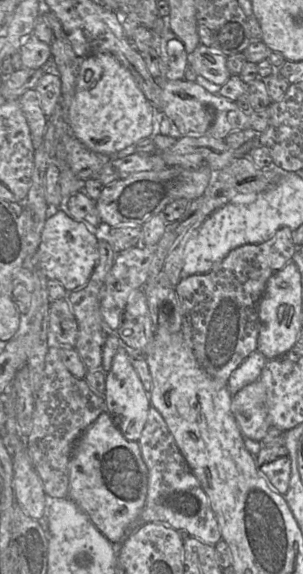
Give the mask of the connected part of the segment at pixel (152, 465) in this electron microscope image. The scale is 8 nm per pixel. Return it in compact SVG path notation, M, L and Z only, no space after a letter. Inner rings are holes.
M150 407L147 421L137 441L147 467L147 497L138 525L157 522L177 531L186 531L209 545L219 542L221 532L209 499L189 468L161 414Z

